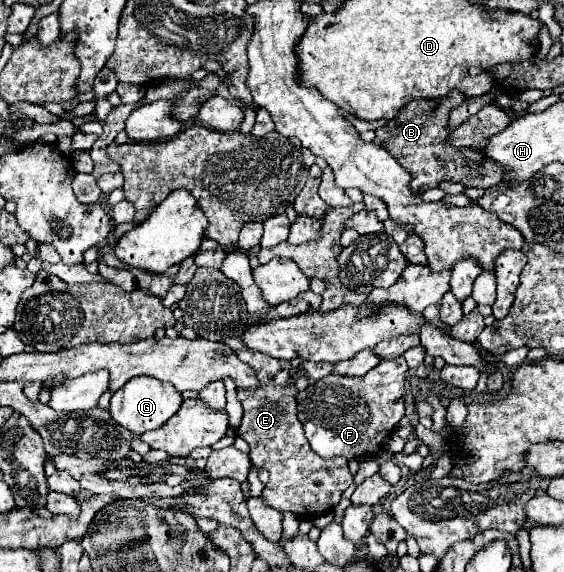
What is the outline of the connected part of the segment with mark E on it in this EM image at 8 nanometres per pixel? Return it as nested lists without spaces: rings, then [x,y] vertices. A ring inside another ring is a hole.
[[[239,349],[235,353],[255,371],[259,379],[255,389],[237,389],[237,399],[243,405],[243,419],[237,427],[237,435],[249,443],[253,467],[269,471],[269,481],[263,487],[261,499],[267,507],[291,511],[301,519],[313,519],[325,511],[333,511],[333,507],[341,501],[343,491],[353,483],[353,475],[349,473],[347,459],[323,459],[309,449],[309,441],[297,417],[299,391],[289,375],[291,363],[271,359],[251,349]]]

